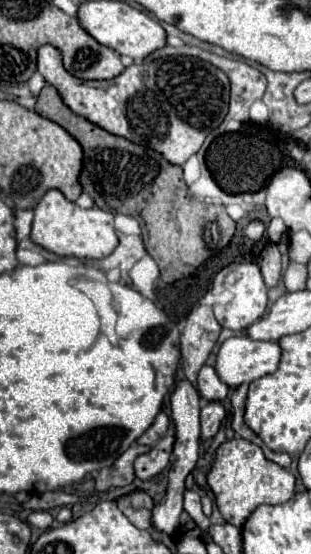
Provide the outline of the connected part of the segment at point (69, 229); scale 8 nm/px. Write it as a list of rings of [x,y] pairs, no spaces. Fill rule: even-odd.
[[[49,190],[37,204],[31,240],[49,252],[55,252],[57,256],[75,256],[89,260],[99,260],[109,256],[119,244],[111,212],[101,210],[97,206],[89,210],[79,208],[75,202],[67,200],[59,190]]]

